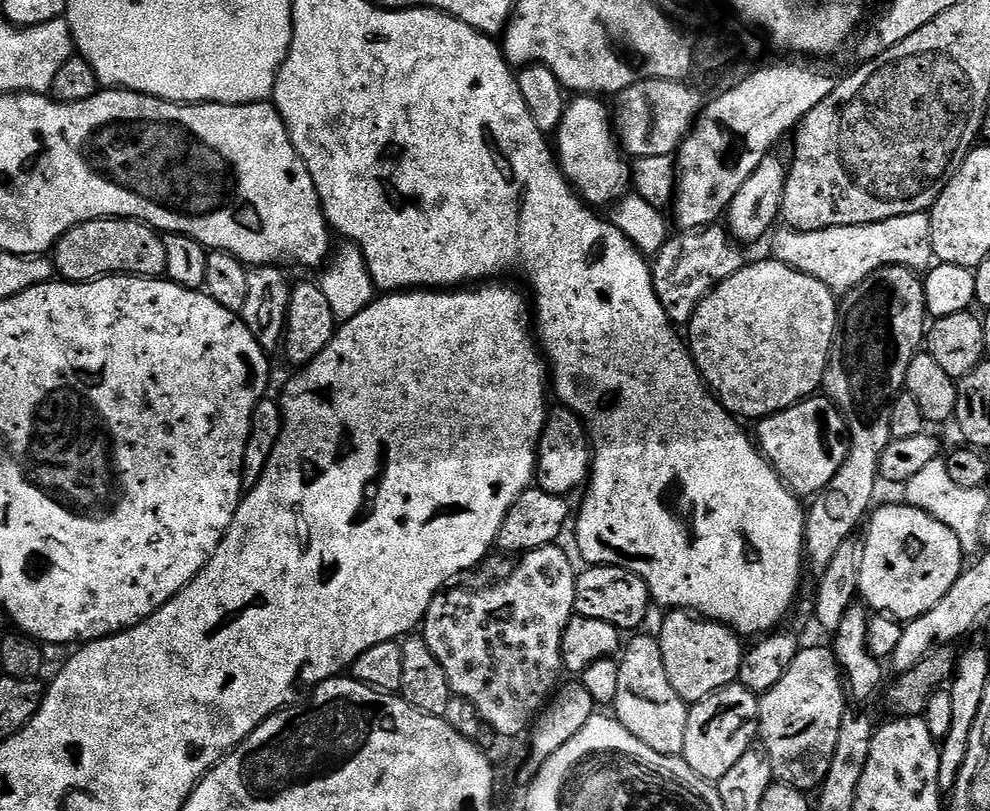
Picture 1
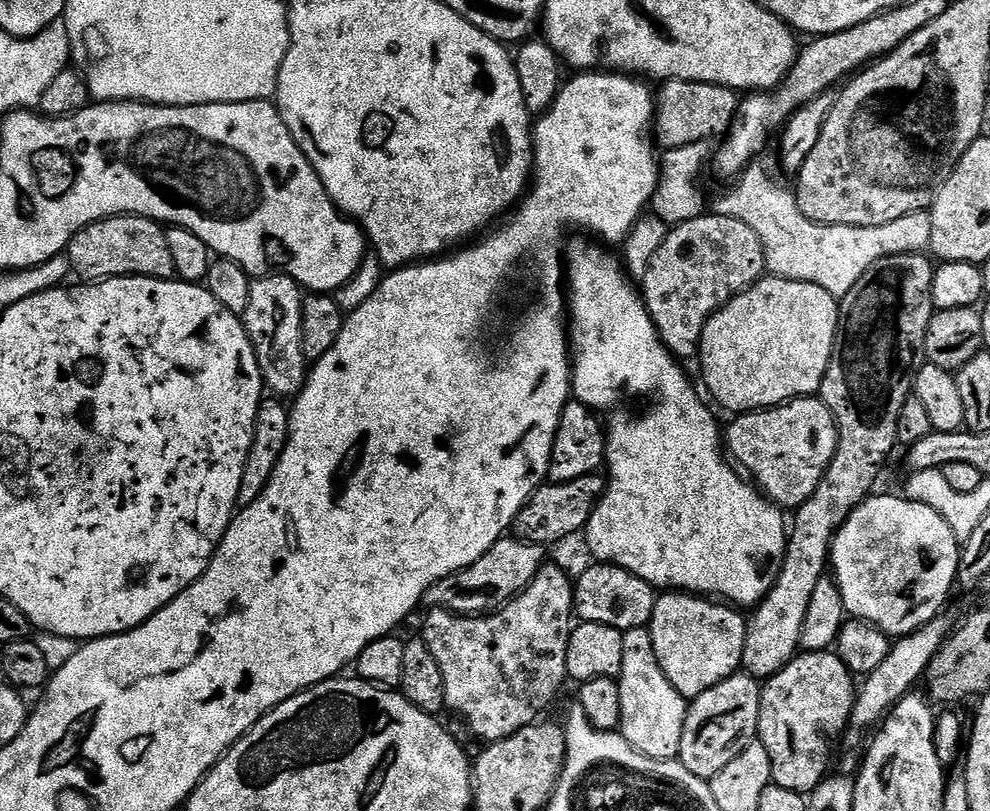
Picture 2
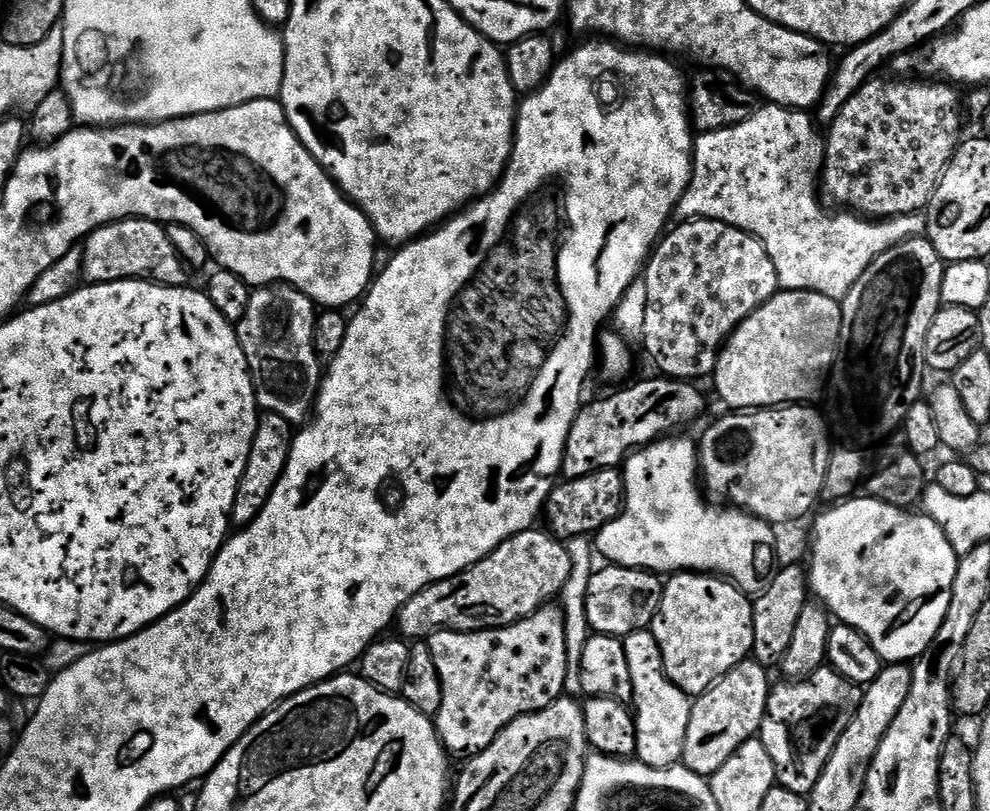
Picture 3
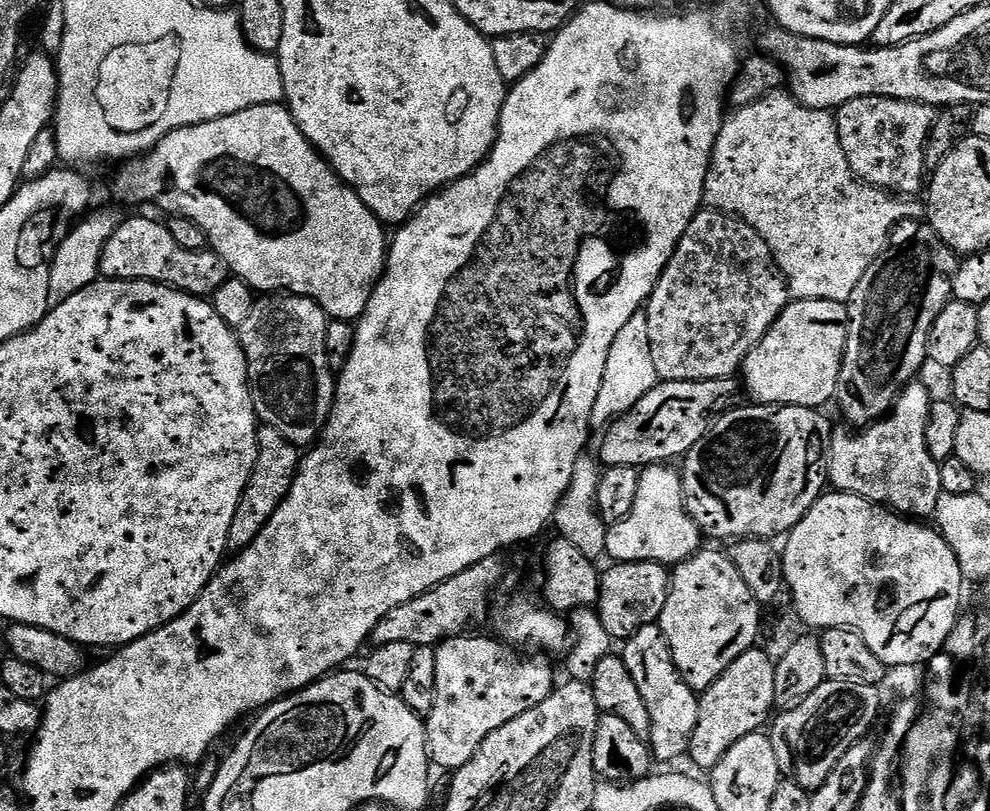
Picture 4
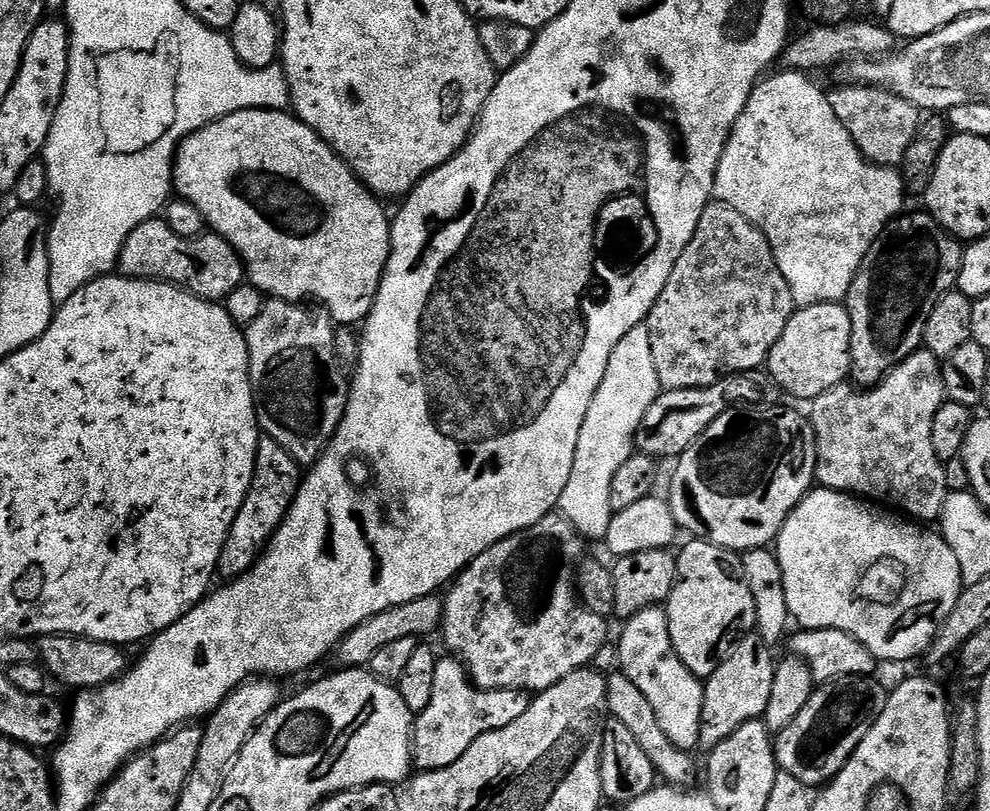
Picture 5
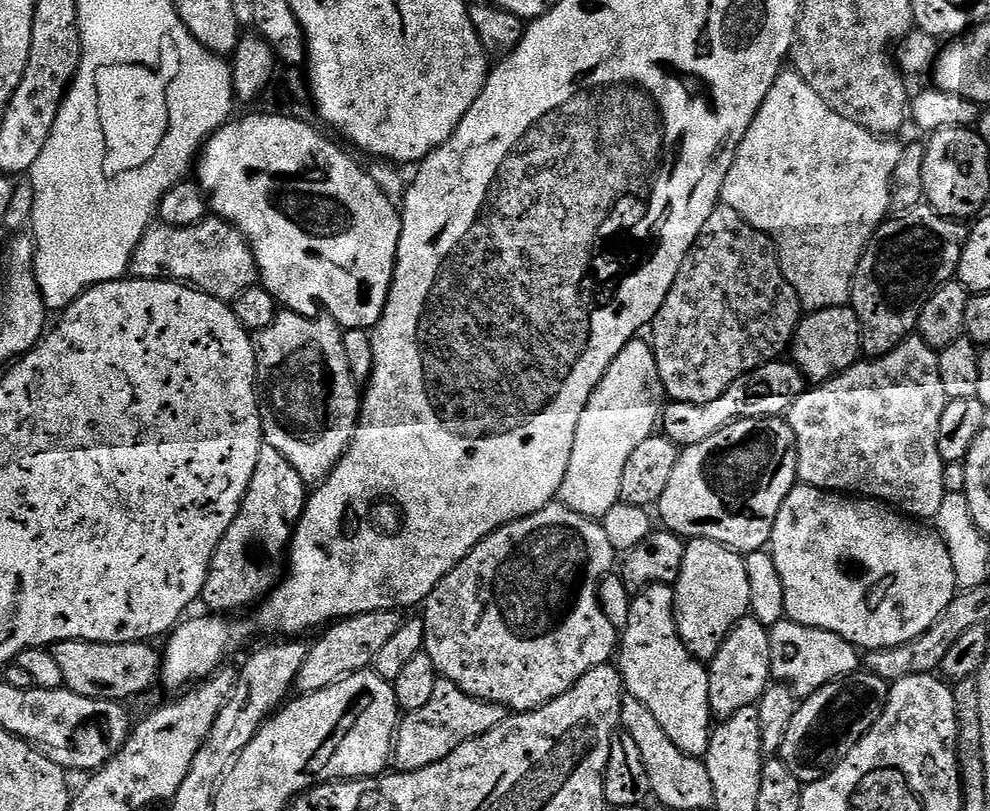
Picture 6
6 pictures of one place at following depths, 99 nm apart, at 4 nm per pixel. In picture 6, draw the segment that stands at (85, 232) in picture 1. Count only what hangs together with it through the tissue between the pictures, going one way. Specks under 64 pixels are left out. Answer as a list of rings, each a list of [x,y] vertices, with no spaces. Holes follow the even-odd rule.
[[[219,218],[201,224],[175,228],[169,224],[152,223],[132,255],[131,275],[138,280],[173,280],[199,288],[207,296],[234,302],[243,292],[257,287],[256,253],[233,224]]]

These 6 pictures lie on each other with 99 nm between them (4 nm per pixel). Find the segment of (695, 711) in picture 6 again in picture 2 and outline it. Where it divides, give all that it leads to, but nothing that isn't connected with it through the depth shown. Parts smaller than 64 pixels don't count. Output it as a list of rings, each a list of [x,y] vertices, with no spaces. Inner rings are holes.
[[[632,628],[624,633],[622,638],[622,670],[618,677],[620,685],[620,697],[622,698],[622,718],[618,729],[621,736],[634,746],[646,758],[655,760],[675,760],[679,757],[682,746],[682,726],[686,726],[686,714],[689,701],[685,700],[674,686],[670,686],[670,678],[662,674],[658,666],[658,658],[654,658],[654,642],[650,638],[647,628]]]

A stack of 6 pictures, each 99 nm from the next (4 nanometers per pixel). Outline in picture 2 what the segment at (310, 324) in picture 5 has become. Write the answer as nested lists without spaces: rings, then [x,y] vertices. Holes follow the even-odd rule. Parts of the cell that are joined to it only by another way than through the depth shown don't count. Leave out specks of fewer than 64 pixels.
[[[279,274],[253,279],[250,306],[246,306],[242,319],[254,345],[265,389],[273,397],[295,398],[304,388],[310,364],[304,358],[303,313],[302,289],[295,280]]]

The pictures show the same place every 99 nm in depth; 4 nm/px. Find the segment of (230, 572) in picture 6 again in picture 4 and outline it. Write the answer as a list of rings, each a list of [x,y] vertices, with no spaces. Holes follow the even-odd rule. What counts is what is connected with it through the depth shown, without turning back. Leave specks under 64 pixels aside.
[[[263,425],[257,431],[256,437],[258,458],[254,462],[254,470],[250,474],[246,490],[238,502],[238,510],[234,510],[234,522],[230,522],[228,547],[232,550],[248,546],[258,536],[262,526],[266,526],[274,510],[278,510],[278,506],[286,498],[302,459],[301,449],[291,444],[278,430],[274,430],[274,426]]]

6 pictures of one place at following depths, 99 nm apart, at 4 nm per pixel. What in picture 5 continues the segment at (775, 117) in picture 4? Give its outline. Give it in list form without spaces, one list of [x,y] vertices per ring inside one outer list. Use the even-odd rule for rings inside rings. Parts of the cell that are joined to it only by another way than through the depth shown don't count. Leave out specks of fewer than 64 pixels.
[[[780,70],[777,76],[771,76],[769,75],[757,83],[752,97],[748,100],[746,110],[740,115],[736,129],[728,136],[728,144],[724,148],[716,171],[714,196],[719,203],[732,207],[742,214],[743,218],[748,219],[764,235],[766,242],[770,242],[774,262],[778,262],[778,270],[782,270],[782,278],[786,278],[786,282],[790,286],[790,294],[797,306],[810,308],[815,304],[834,304],[847,297],[850,286],[860,272],[869,252],[877,247],[878,241],[885,235],[888,225],[905,211],[904,179],[895,167],[874,164],[861,154],[854,140],[850,138],[846,126],[842,126],[838,114],[834,114],[834,106],[830,106],[828,101],[828,92],[825,89],[820,89],[814,81],[808,80],[812,78],[799,70]]]

